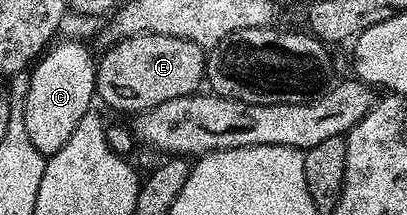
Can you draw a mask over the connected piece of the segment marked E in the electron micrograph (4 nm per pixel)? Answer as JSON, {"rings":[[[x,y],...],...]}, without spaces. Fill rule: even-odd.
{"rings":[[[140,33],[108,46],[104,52],[96,62],[96,96],[121,113],[136,115],[159,103],[167,103],[167,99],[186,97],[198,92],[205,81],[206,50],[187,39]]]}

